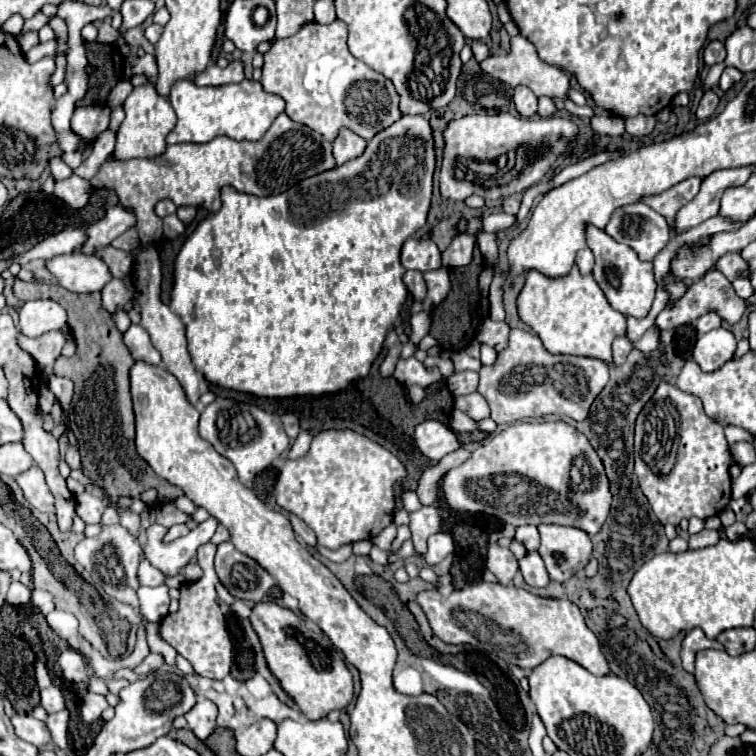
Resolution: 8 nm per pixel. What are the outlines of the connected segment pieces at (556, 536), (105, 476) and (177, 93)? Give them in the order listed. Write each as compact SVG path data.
M540 524L540 556L552 582L566 582L582 572L592 556L592 542L586 532L570 526Z
M20 278L14 280L12 290L16 298L24 302L36 298L52 298L68 312L68 326L76 340L76 354L72 358L60 356L54 364L54 374L70 378L74 382L74 398L68 424L78 442L84 476L88 476L94 486L104 490L108 504L114 508L118 506L118 500L122 496L140 496L150 488L158 492L156 506L180 498L184 492L178 486L172 486L164 478L156 476L156 472L146 466L146 462L136 454L134 414L128 382L128 370L134 358L122 344L122 334L118 332L110 314L100 308L100 294L72 294L60 284L30 284L22 282Z
M188 78L178 80L172 84L170 104L178 116L178 122L170 132L170 136L166 138L168 144L188 144L188 142L204 144L216 136L230 136L234 140L256 142L272 126L276 116L282 114L286 108L286 102L280 96L266 92L260 82L246 78L238 84L218 88L198 86Z

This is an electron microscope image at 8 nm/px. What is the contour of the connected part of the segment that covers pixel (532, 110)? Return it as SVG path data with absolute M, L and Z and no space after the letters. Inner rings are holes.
M518 86L518 88L514 90L514 98L512 98L512 100L514 100L514 106L516 106L516 110L518 110L520 116L524 116L524 118L536 116L538 98L534 96L534 92L530 92L530 88Z

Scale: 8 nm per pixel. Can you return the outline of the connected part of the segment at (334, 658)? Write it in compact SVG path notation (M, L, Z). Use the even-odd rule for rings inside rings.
M258 602L252 608L250 614L250 622L252 628L256 630L268 668L272 670L272 674L278 678L280 686L284 688L284 692L294 700L294 704L298 706L298 710L308 718L308 720L320 720L326 718L332 710L344 710L350 700L352 700L352 674L346 668L346 662L342 658L342 652L322 634L322 632L314 632L308 628L306 620L296 616L292 610L278 606L274 602Z

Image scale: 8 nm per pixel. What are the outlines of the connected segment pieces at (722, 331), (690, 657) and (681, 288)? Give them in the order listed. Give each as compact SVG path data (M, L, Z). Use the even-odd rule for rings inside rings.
M718 328L698 338L692 350L692 358L704 372L714 372L732 358L734 348L736 348L734 334L726 328Z
M694 628L686 634L684 642L682 642L682 666L686 670L692 670L694 666L694 656L696 652L700 650L706 650L706 648L722 648L718 640L708 640L706 634L700 630L700 628Z
M670 274L668 292L670 292L670 302L674 302L674 300L678 300L678 296L682 296L682 292L686 292L686 286L682 284L682 280L678 280L678 278L674 278L674 276Z

